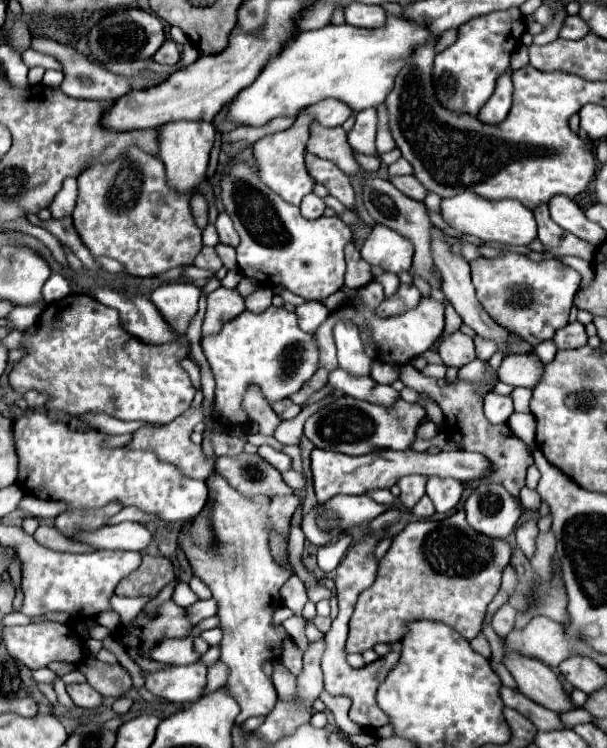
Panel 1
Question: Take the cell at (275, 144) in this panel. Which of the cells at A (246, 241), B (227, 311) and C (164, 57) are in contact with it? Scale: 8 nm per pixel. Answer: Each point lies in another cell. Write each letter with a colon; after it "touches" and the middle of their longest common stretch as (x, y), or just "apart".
A: touches (272, 189)
B: apart
C: apart

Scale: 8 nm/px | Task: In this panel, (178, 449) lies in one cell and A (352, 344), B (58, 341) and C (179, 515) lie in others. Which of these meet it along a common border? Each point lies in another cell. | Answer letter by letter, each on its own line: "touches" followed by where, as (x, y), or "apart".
A: apart
B: touches (171, 422)
C: touches (166, 462)

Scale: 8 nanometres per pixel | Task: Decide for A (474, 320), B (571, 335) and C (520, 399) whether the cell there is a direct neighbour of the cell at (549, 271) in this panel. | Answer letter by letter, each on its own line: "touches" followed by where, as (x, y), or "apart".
A: touches (482, 307)
B: touches (558, 329)
C: apart

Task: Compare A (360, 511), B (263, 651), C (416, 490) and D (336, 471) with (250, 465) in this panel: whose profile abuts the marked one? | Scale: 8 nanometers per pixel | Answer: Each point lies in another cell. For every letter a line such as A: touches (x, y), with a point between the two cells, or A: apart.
A: apart
B: touches (244, 493)
C: apart
D: apart

